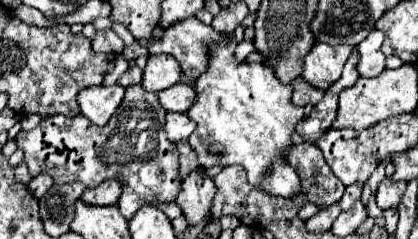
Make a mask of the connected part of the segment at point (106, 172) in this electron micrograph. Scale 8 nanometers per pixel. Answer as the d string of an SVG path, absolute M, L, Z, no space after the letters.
M138 83L126 87L124 101L104 127L92 125L84 115L54 115L42 119L32 131L20 131L16 135L16 145L24 151L24 161L32 177L48 173L54 177L54 183L80 181L88 189L98 187L108 179L120 179L122 194L117 205L126 221L144 205L156 205L168 219L176 219L182 215L180 207L174 203L182 181L178 175L178 153L166 139L164 119L166 109L160 105L156 93L144 91Z

